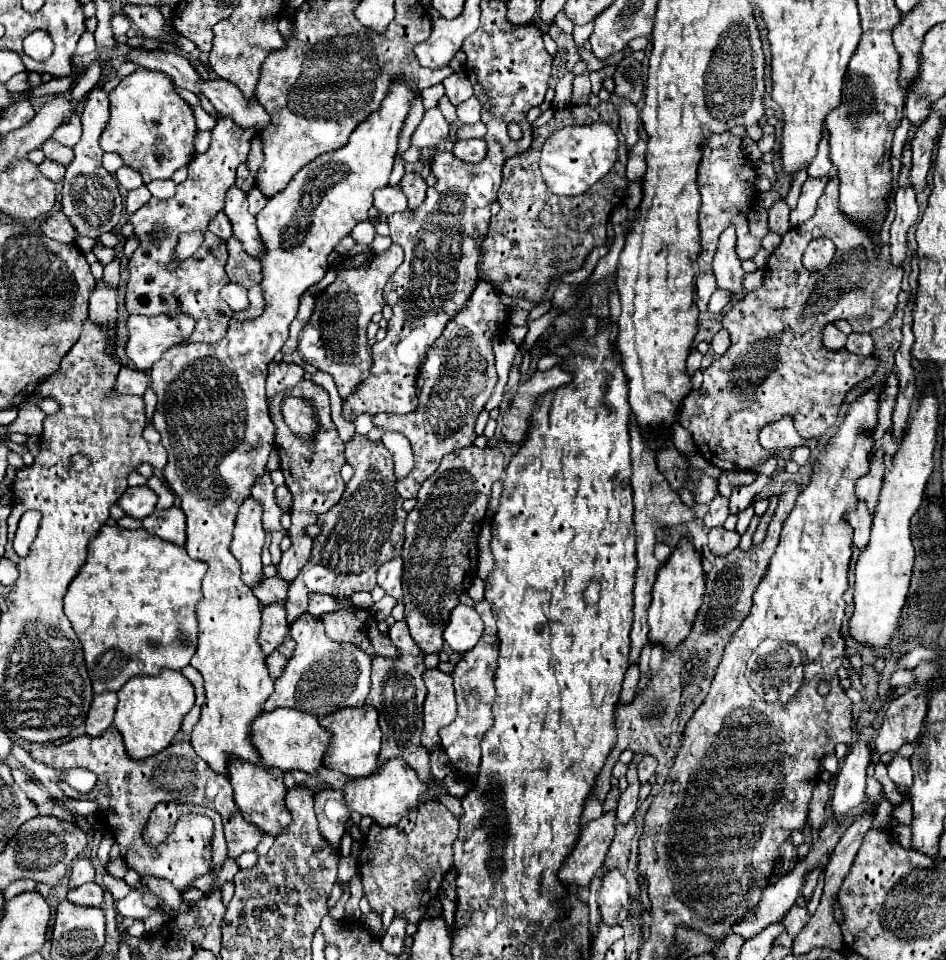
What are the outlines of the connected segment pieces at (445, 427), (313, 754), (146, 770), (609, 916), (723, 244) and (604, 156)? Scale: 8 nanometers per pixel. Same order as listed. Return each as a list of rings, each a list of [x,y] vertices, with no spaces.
[[[479,281],[467,307],[459,311],[445,327],[441,337],[429,349],[419,377],[417,395],[419,407],[407,415],[381,413],[373,417],[373,423],[385,431],[401,431],[413,447],[415,469],[399,483],[399,495],[403,499],[417,497],[421,483],[435,473],[441,459],[455,449],[469,447],[475,441],[475,419],[483,411],[491,391],[497,383],[495,361],[493,361],[493,331],[505,333],[507,307],[499,301],[497,291],[491,283]]]
[[[277,709],[271,713],[263,713],[261,717],[255,719],[251,741],[261,753],[261,763],[265,767],[275,767],[281,771],[299,769],[317,775],[319,769],[323,767],[325,751],[329,751],[331,737],[333,735],[329,735],[329,731],[325,731],[325,727],[319,725],[317,717],[295,709]]]
[[[109,727],[99,737],[79,735],[59,745],[41,743],[41,745],[33,745],[29,753],[35,761],[41,761],[57,771],[65,771],[71,767],[85,767],[93,771],[97,775],[97,785],[85,797],[99,801],[99,807],[103,811],[103,821],[111,831],[113,839],[119,843],[121,857],[139,875],[143,877],[153,875],[159,879],[167,879],[179,891],[187,889],[185,881],[195,881],[203,873],[211,871],[211,857],[173,853],[173,851],[151,851],[151,847],[141,839],[141,831],[155,805],[163,801],[173,801],[173,803],[193,803],[193,805],[215,807],[215,809],[227,807],[227,817],[223,819],[223,831],[225,831],[227,851],[231,859],[237,859],[245,851],[255,851],[255,847],[263,837],[263,833],[257,827],[253,827],[243,819],[237,807],[235,811],[229,811],[229,779],[211,771],[209,765],[193,751],[187,739],[171,743],[167,749],[159,751],[153,757],[133,761],[129,759],[123,747],[121,733],[115,727]]]
[[[607,871],[599,889],[599,913],[607,925],[621,925],[629,911],[629,883],[621,871]]]
[[[729,225],[719,237],[717,253],[713,257],[713,271],[717,277],[717,285],[721,289],[729,289],[733,295],[743,291],[741,281],[743,281],[743,273],[745,273],[741,269],[741,261],[737,259],[736,243],[735,227]]]
[[[593,123],[593,125],[573,125],[573,127],[563,127],[555,131],[543,145],[541,151],[541,173],[547,183],[547,187],[552,193],[559,193],[563,196],[577,196],[585,193],[593,183],[597,183],[601,177],[609,173],[609,169],[617,161],[617,135],[607,123]]]

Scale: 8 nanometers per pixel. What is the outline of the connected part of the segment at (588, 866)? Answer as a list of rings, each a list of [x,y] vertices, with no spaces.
[[[615,811],[603,813],[599,819],[589,821],[581,831],[577,847],[563,863],[559,879],[565,885],[589,885],[591,877],[605,861],[613,835],[615,835]]]

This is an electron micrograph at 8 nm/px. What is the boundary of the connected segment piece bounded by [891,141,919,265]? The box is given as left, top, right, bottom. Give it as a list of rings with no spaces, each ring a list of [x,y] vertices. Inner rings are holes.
[[[905,143],[905,153],[903,153],[903,167],[899,171],[899,187],[893,195],[895,201],[895,221],[891,223],[891,261],[895,265],[905,263],[905,251],[907,251],[907,231],[917,219],[917,201],[915,201],[915,191],[909,187],[909,163],[911,163],[911,143]]]

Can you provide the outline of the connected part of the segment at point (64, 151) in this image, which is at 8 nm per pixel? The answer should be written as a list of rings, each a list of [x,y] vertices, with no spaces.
[[[47,139],[41,149],[43,149],[43,153],[45,153],[47,159],[57,161],[57,163],[61,163],[61,165],[65,165],[65,167],[73,161],[73,151],[71,151],[69,147],[57,143],[55,139]]]

